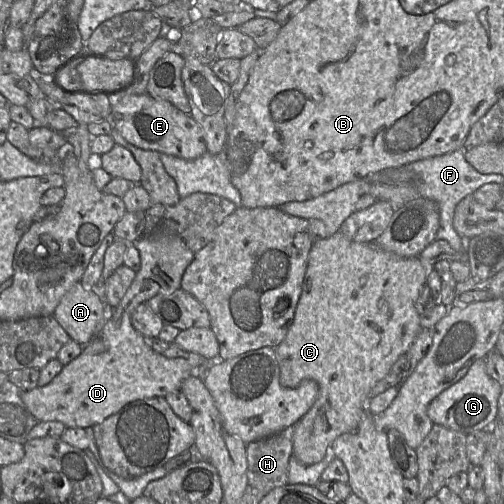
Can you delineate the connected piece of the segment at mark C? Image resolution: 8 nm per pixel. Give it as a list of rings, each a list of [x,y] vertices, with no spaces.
[[[339,230],[325,239],[313,243],[309,253],[302,293],[296,307],[293,322],[284,340],[275,348],[276,359],[280,368],[280,384],[283,387],[296,388],[305,379],[315,380],[319,386],[319,393],[315,403],[289,431],[293,442],[292,454],[300,463],[307,466],[319,463],[327,455],[331,455],[331,445],[338,436],[353,432],[358,428],[361,418],[366,411],[371,389],[378,381],[390,373],[393,364],[401,355],[407,353],[417,335],[422,330],[420,315],[415,308],[415,303],[426,285],[429,269],[418,256],[401,257],[381,249],[375,242],[355,242],[347,238]]]

